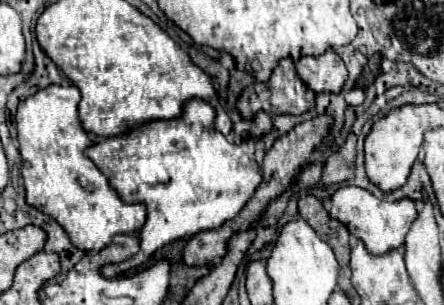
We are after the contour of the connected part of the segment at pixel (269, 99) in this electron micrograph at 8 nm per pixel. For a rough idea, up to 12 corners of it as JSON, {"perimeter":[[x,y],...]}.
{"perimeter":[[284,58],[268,82],[242,90],[236,110],[301,115],[316,94]]}

